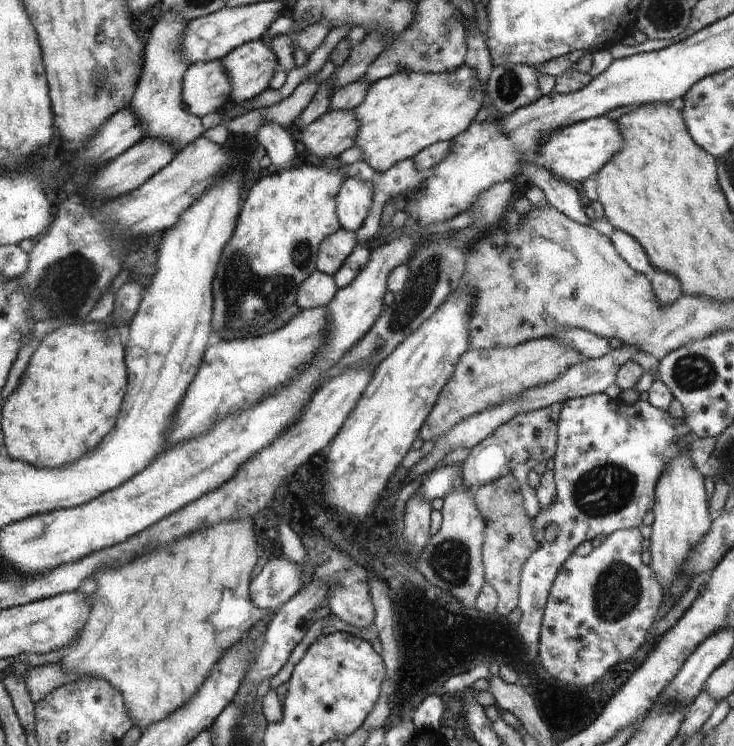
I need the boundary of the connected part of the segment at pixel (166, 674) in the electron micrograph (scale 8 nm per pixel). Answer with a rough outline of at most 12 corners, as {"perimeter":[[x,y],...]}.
{"perimeter":[[252,524],[96,576],[74,672],[146,730],[264,618]]}

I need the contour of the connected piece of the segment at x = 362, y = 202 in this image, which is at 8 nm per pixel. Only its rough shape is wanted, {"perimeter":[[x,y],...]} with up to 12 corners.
{"perimeter":[[347,178],[337,196],[342,229],[356,234],[373,205],[374,184]]}

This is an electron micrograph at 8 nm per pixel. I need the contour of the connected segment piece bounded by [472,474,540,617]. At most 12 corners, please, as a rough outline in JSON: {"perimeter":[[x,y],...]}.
{"perimeter":[[514,474],[472,493],[495,612],[520,607],[522,566],[540,547]]}

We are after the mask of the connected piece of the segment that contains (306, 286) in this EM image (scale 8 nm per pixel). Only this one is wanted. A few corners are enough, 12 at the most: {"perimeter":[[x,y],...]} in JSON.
{"perimeter":[[315,271],[300,286],[296,305],[322,308],[337,290],[332,277]]}

